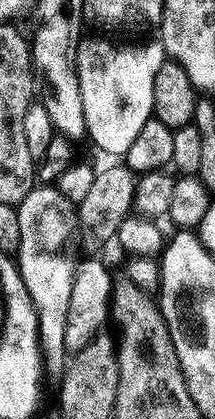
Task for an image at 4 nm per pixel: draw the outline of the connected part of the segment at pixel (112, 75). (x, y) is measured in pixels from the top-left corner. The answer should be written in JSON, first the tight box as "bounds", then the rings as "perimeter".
{"bounds":[77,43,167,159],"perimeter":[[[81,43],[77,48],[77,71],[79,93],[82,95],[83,115],[86,117],[86,134],[113,159],[120,158],[131,147],[135,135],[143,131],[143,123],[153,116],[153,88],[155,75],[167,59],[165,48],[160,43],[153,45],[125,45],[116,49],[113,45],[89,45]]]}

